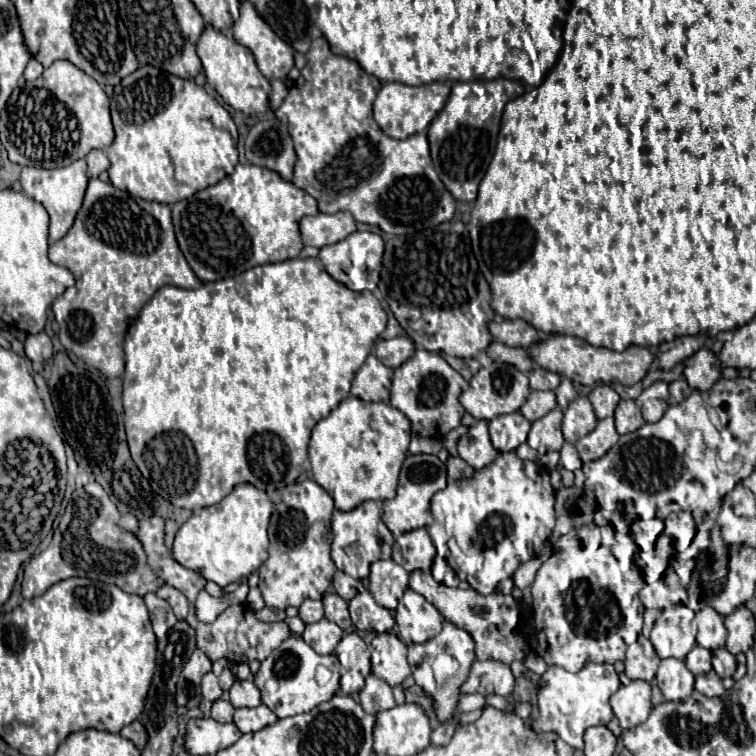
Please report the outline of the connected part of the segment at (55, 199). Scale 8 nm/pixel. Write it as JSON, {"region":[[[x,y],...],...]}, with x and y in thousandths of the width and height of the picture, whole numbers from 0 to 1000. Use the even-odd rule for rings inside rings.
{"region":[[[103,210],[98,216],[93,216],[90,221],[77,221],[77,224],[56,224],[56,221],[32,221],[29,231],[26,231],[26,242],[29,242],[29,253],[48,263],[50,269],[58,271],[58,276],[66,284],[66,303],[63,303],[63,319],[71,321],[77,316],[82,316],[90,303],[98,295],[101,282],[108,274],[108,263],[111,263],[111,253],[114,253],[114,242],[116,242],[116,231],[114,231],[114,213]]]}

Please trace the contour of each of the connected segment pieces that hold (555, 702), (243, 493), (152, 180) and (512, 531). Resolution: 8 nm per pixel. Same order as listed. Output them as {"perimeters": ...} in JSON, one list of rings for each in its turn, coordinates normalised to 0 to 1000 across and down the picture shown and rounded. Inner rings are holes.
{"perimeters":[[[[778,877],[765,890],[751,890],[743,882],[730,880],[717,893],[717,906],[712,911],[712,948],[701,951],[701,959],[712,970],[730,967],[754,988],[770,991],[772,967],[783,959],[802,959],[812,948],[804,925],[810,917],[817,914],[817,909],[820,898],[807,877]]],[[[312,642],[291,665],[265,673],[233,705],[230,739],[291,776],[336,758],[354,739],[354,692],[362,668],[333,642]]],[[[201,86],[183,89],[175,99],[161,104],[151,115],[151,123],[146,128],[146,147],[153,184],[140,197],[140,205],[146,210],[143,231],[151,247],[169,253],[173,261],[230,271],[307,231],[315,216],[315,200],[310,202],[312,192],[307,179],[302,176],[307,155],[302,155],[302,147],[257,107],[230,102]],[[280,157],[291,157],[299,165],[294,163],[294,168],[286,168]]],[[[680,597],[661,599],[653,612],[648,612],[638,623],[630,623],[624,634],[595,634],[593,644],[571,657],[571,684],[574,694],[585,702],[585,710],[574,713],[579,731],[590,734],[590,742],[598,747],[598,753],[606,758],[611,769],[619,769],[622,776],[632,784],[648,787],[664,766],[680,761],[680,755],[690,745],[696,745],[717,729],[717,721],[720,716],[725,716],[733,697],[733,647],[714,615],[704,610],[690,610]],[[595,713],[603,716],[608,737],[601,737],[595,731]]]]}

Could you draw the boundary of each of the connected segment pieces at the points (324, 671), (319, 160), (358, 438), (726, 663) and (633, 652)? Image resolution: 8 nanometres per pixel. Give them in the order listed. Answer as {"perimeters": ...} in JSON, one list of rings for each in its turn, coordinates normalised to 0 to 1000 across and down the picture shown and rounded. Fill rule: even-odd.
{"perimeters":[[[[384,840],[370,856],[365,856],[347,877],[336,893],[336,906],[344,911],[347,930],[362,940],[370,951],[407,943],[423,930],[439,925],[447,914],[450,874],[444,866],[421,866],[399,843]]],[[[429,49],[413,52],[397,102],[384,115],[373,139],[362,147],[365,155],[381,168],[394,205],[389,218],[389,242],[399,247],[402,237],[421,253],[421,276],[426,282],[460,279],[471,292],[497,298],[508,308],[519,311],[540,311],[595,292],[603,266],[571,221],[563,176],[550,176],[534,187],[524,187],[505,176],[505,171],[497,165],[492,155],[492,136],[503,115],[505,110],[479,94],[471,81],[442,73]]],[[[458,525],[413,567],[407,604],[415,636],[439,655],[444,673],[466,676],[481,663],[511,663],[524,655],[526,626],[542,586],[542,557],[513,533],[484,533]]],[[[952,856],[942,864],[942,882],[950,890],[950,896],[968,896],[974,888],[974,869],[958,856]]],[[[844,843],[839,853],[831,856],[828,861],[828,893],[831,898],[849,898],[849,901],[862,901],[868,893],[868,885],[873,880],[873,869],[868,866],[860,845]]]]}

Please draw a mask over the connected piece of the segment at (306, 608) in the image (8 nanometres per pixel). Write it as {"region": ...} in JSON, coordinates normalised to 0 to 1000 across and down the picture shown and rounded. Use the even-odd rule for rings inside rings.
{"region":[[[405,792],[397,800],[397,813],[394,813],[405,827],[410,824],[421,824],[429,816],[429,806],[426,806],[426,795],[415,795],[415,792]]]}

